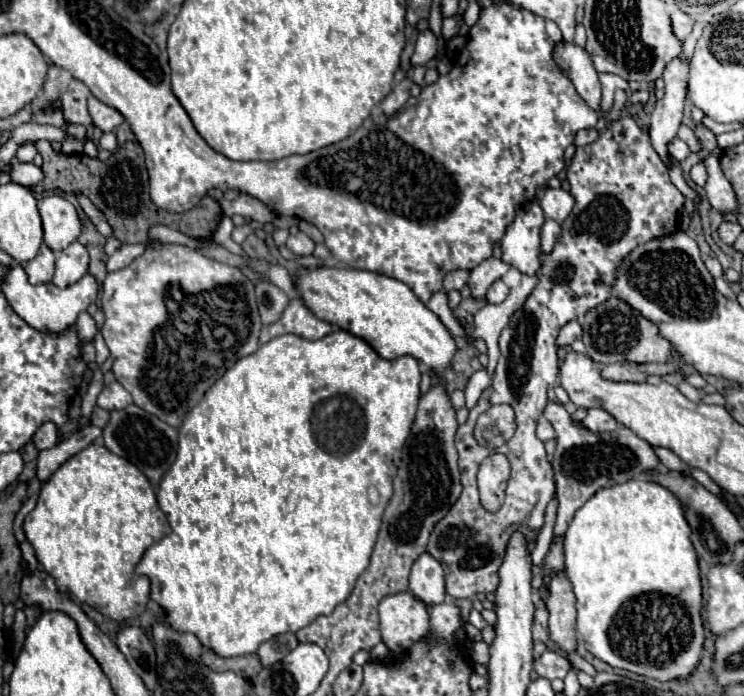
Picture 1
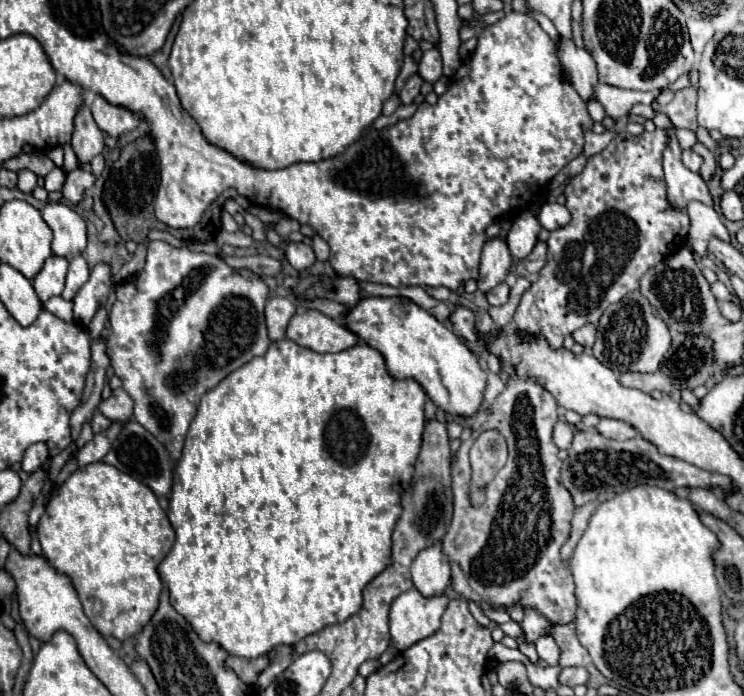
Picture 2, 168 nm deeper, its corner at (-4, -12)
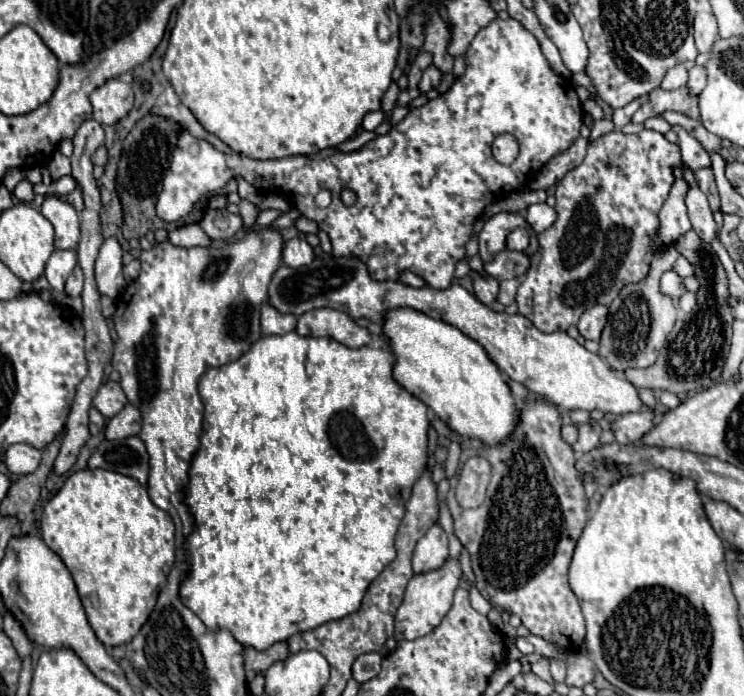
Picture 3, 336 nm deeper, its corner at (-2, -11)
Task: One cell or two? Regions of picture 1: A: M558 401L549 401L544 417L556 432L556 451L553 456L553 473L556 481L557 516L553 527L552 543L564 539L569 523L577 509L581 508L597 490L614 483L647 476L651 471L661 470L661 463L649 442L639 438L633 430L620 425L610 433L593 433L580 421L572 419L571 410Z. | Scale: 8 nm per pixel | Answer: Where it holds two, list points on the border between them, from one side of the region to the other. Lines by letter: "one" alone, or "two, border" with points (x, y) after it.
A: one

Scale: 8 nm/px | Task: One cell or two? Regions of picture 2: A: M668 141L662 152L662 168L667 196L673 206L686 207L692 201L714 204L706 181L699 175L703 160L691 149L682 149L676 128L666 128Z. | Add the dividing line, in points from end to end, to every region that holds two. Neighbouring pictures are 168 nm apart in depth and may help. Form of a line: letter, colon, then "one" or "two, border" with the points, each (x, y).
A: two, border (682, 149), (681, 162), (697, 173)

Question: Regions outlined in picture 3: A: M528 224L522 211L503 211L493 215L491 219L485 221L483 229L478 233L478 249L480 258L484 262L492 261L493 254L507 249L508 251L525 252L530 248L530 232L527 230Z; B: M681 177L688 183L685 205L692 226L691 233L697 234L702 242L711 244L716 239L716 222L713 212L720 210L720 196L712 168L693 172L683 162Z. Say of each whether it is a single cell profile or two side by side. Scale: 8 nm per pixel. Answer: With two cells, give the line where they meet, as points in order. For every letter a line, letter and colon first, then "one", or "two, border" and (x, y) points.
A: two, border (526, 227), (517, 227), (506, 237), (504, 240), (506, 248)
B: two, border (695, 172), (694, 177), (697, 185), (706, 197), (712, 212)

